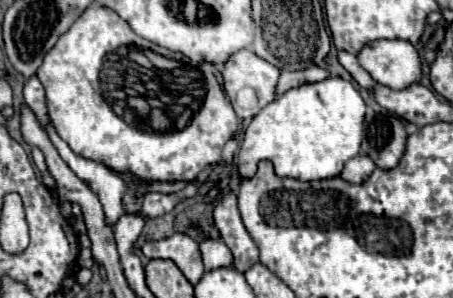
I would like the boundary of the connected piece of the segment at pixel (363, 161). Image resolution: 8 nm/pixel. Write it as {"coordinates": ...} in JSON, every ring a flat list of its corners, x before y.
{"coordinates":[[358,155,358,157,352,157,350,161,346,161,344,171,342,171,340,177,346,179,348,183,358,185,358,183,366,181,372,175,374,169,376,169,376,165,374,165,374,161,370,161,370,157]]}

